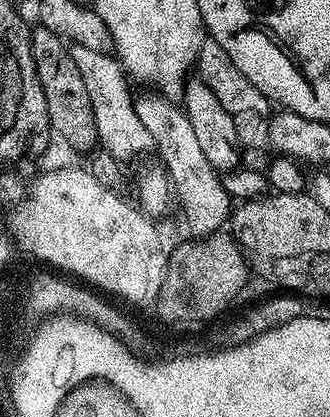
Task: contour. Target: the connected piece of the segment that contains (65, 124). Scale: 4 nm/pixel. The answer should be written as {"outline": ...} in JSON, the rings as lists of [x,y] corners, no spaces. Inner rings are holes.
{"outline":[[[40,25],[34,26],[29,32],[31,37],[31,57],[35,57],[35,65],[39,73],[39,85],[43,85],[43,97],[47,97],[47,117],[52,134],[62,135],[65,143],[73,151],[88,153],[98,146],[95,117],[91,113],[91,99],[87,97],[87,88],[83,85],[83,77],[71,58],[66,40],[51,30]]]}

